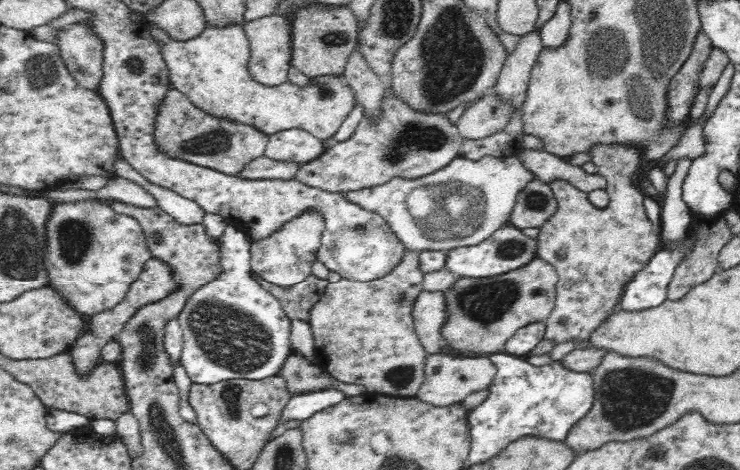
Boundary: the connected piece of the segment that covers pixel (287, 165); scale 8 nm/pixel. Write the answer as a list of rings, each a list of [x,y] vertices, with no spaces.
[[[256,158],[242,166],[242,170],[234,176],[242,180],[294,180],[300,166],[292,162],[276,162],[270,158]]]

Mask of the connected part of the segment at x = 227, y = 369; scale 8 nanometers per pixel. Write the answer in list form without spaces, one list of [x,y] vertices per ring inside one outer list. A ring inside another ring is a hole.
[[[228,226],[226,238],[220,244],[220,274],[210,282],[202,284],[186,302],[178,322],[184,330],[184,354],[182,370],[190,376],[194,384],[212,386],[224,380],[252,380],[260,382],[270,376],[278,376],[282,366],[290,356],[294,356],[294,346],[290,340],[292,320],[288,318],[284,306],[266,290],[262,282],[254,278],[250,264],[250,242],[246,242],[244,230]]]

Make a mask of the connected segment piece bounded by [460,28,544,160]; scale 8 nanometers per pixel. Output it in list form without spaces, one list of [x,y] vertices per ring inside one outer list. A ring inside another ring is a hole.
[[[534,28],[532,32],[526,32],[520,36],[520,42],[516,46],[516,50],[506,58],[506,64],[502,68],[502,74],[498,78],[498,84],[494,86],[494,92],[500,94],[500,98],[504,102],[512,102],[514,104],[514,116],[510,120],[510,124],[506,126],[506,130],[486,136],[482,140],[464,140],[462,142],[462,150],[460,156],[468,158],[468,160],[480,160],[480,158],[508,158],[514,156],[520,148],[522,148],[522,138],[524,138],[524,128],[522,128],[522,104],[526,100],[526,90],[530,84],[530,76],[532,76],[532,68],[540,56],[540,52],[544,50],[544,42],[542,42],[542,30]]]

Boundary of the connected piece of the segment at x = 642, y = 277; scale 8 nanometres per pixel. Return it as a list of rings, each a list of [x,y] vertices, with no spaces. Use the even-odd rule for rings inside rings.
[[[660,250],[658,254],[654,254],[646,268],[640,270],[634,280],[626,284],[624,296],[620,300],[620,310],[640,312],[662,306],[668,300],[668,286],[678,262],[682,262],[682,252],[678,250]]]

